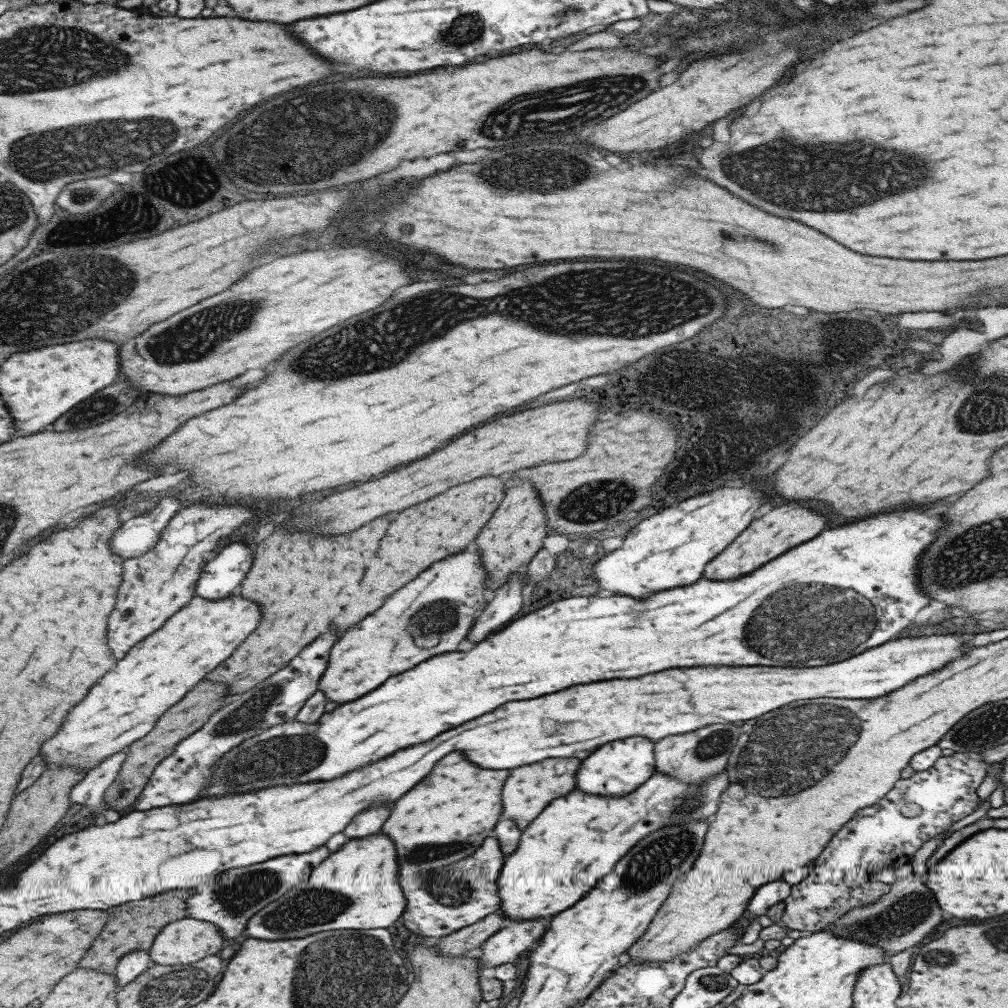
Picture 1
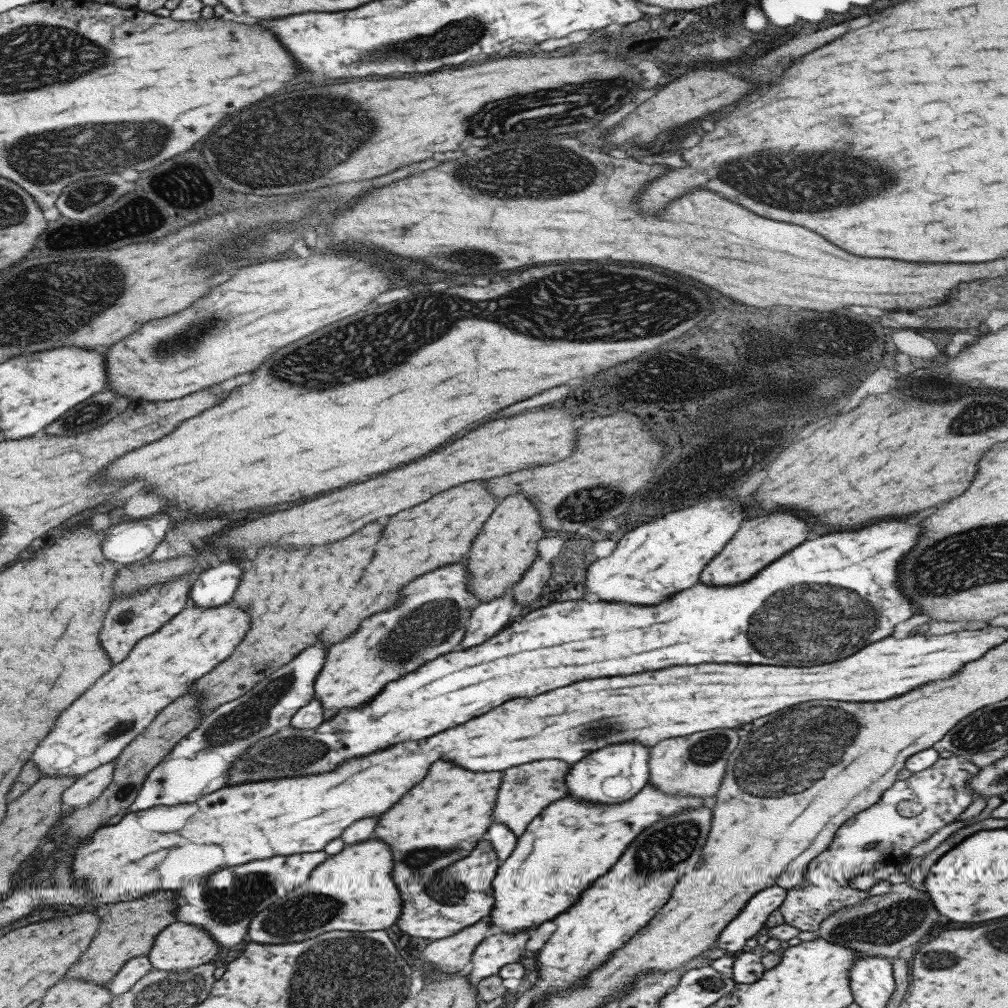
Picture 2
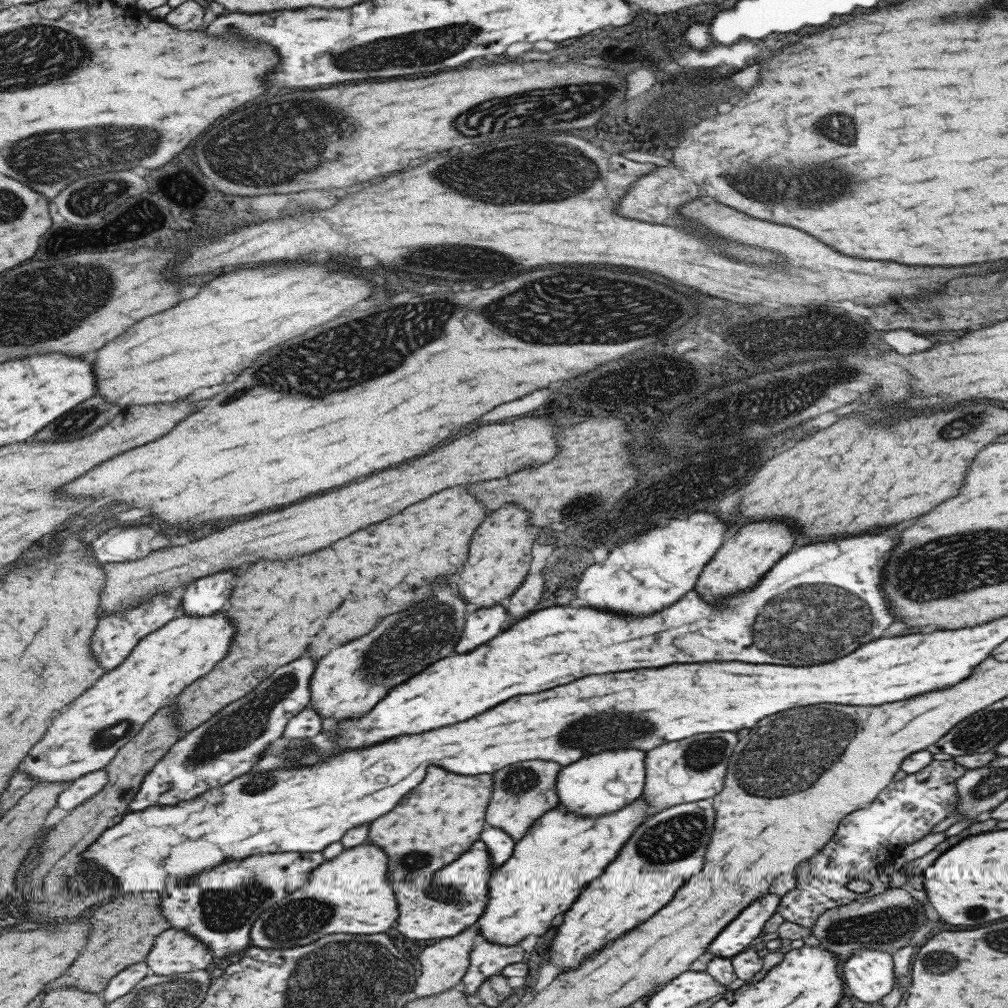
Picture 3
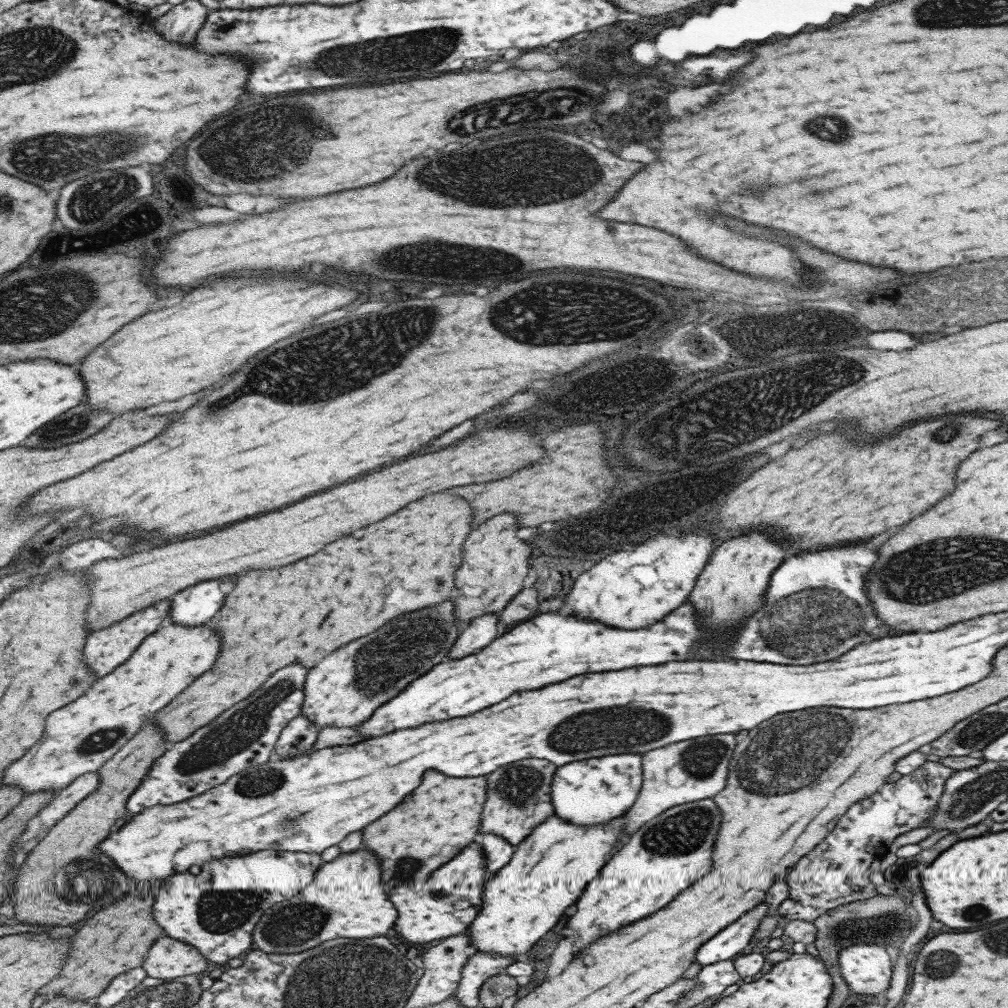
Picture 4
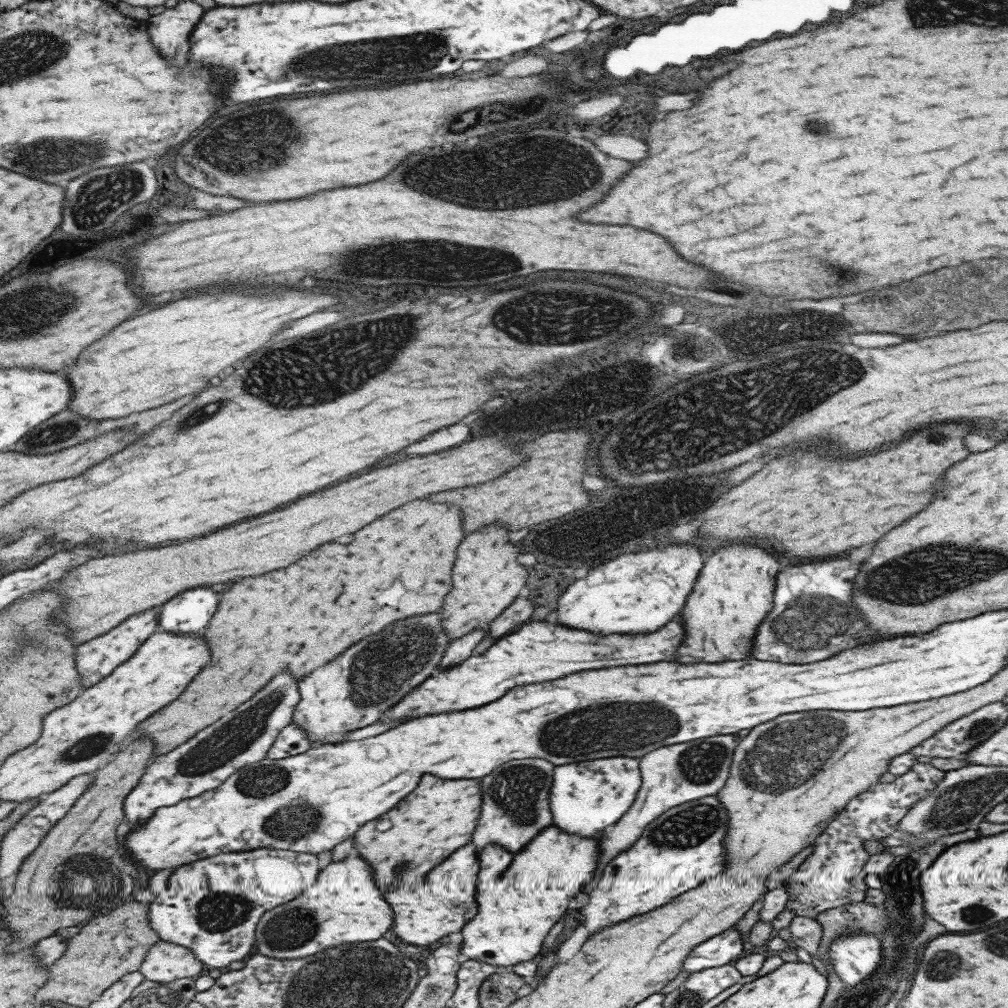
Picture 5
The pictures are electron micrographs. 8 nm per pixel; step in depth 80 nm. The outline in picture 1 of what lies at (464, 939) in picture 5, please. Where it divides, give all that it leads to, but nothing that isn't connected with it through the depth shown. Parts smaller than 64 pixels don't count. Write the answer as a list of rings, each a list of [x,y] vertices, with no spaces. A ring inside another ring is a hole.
[[[655,772],[637,790],[621,798],[603,798],[579,790],[555,798],[521,830],[517,848],[504,857],[498,878],[499,910],[509,921],[551,918],[581,900],[644,836],[670,824],[713,816],[725,788],[727,772],[691,784]]]

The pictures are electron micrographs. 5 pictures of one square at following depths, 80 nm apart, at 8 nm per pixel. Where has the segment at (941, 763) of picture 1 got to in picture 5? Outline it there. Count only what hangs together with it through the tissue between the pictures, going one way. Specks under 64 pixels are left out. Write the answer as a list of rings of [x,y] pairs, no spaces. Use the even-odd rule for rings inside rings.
[[[915,763],[907,772],[896,776],[892,782],[878,782],[859,796],[854,796],[831,822],[823,825],[822,833],[814,840],[813,851],[784,884],[788,896],[784,909],[792,910],[794,916],[814,919],[817,914],[829,908],[863,901],[868,889],[863,881],[866,874],[862,872],[868,859],[863,842],[879,841],[880,838],[894,835],[898,820],[905,816],[907,808],[911,808],[916,800],[927,796],[945,773],[933,768],[929,763]]]

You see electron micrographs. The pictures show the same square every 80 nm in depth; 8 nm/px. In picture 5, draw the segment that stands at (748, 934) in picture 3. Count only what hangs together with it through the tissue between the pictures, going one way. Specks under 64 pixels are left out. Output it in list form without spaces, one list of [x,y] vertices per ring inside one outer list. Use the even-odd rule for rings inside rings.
[[[735,926],[698,944],[684,960],[682,971],[697,972],[735,962],[742,949],[741,935]]]

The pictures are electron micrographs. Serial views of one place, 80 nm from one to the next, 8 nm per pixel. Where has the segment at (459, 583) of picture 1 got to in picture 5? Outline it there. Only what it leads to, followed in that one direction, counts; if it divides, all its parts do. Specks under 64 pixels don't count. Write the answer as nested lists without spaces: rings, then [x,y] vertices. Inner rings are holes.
[[[439,611],[389,624],[383,632],[379,632],[379,636],[359,640],[343,650],[343,654],[299,680],[297,688],[301,696],[293,709],[291,723],[297,723],[312,744],[315,741],[323,745],[335,744],[346,740],[347,731],[373,724],[383,710],[391,708],[412,688],[429,678],[448,643],[448,636],[441,628]],[[385,694],[387,702],[379,702]]]

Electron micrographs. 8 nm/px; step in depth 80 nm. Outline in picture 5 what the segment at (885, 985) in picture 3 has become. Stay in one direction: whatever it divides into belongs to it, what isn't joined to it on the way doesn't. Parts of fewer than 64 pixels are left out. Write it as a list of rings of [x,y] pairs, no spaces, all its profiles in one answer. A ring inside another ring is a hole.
[[[862,930],[838,936],[829,946],[828,959],[835,974],[847,985],[855,986],[867,980],[882,961],[880,940]]]

